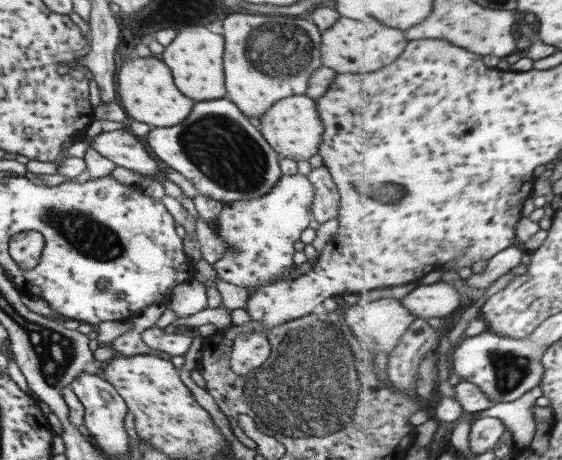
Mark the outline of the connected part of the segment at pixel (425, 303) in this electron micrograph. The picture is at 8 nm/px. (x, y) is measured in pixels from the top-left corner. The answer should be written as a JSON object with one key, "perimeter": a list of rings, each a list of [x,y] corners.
{"perimeter":[[[438,281],[420,285],[401,301],[416,317],[428,319],[442,318],[458,311],[462,307],[462,299],[464,295],[458,288],[450,282]]]}

